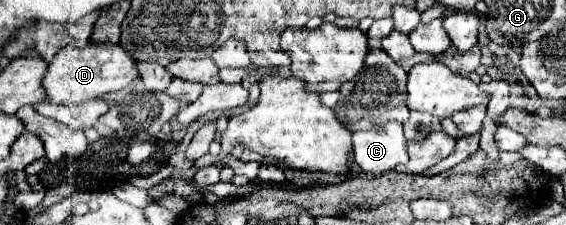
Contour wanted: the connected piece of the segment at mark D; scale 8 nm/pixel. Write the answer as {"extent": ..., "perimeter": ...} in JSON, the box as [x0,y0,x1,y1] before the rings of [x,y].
{"extent":[43,44,137,104],"perimeter":[[[89,44],[85,48],[63,48],[49,64],[49,70],[43,78],[47,98],[55,104],[79,104],[83,100],[101,98],[105,92],[121,90],[131,80],[135,80],[137,64],[119,44]]]}

